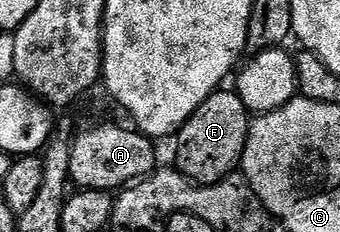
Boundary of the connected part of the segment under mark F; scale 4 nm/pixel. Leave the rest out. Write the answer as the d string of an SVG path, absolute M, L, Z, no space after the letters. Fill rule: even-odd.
M217 91L194 111L194 115L175 134L176 161L181 173L197 185L219 185L224 177L241 164L248 142L250 114L235 91Z

